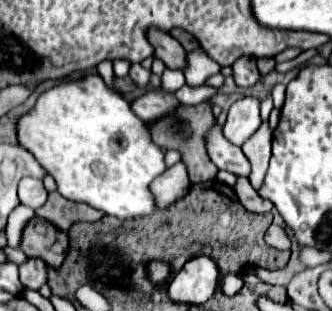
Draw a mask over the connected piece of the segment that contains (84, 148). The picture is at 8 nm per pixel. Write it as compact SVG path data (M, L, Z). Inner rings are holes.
M87 75L83 81L59 83L41 93L35 109L19 119L17 131L19 143L31 151L43 167L47 167L49 175L57 181L57 191L65 199L87 203L121 221L149 217L157 211L157 201L149 185L167 169L165 151L153 143L149 125L131 111L129 101L121 93L111 91L99 75Z

